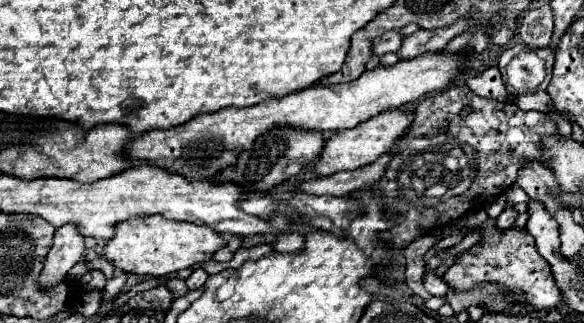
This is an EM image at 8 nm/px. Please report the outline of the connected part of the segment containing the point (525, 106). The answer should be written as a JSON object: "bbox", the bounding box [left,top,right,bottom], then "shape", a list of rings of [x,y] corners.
{"bbox":[513,90,553,112],"shape":[[[537,90],[537,92],[531,92],[531,94],[515,96],[513,102],[515,102],[521,110],[541,110],[541,112],[553,110],[553,104],[551,104],[549,94],[543,92],[543,90]]]}

